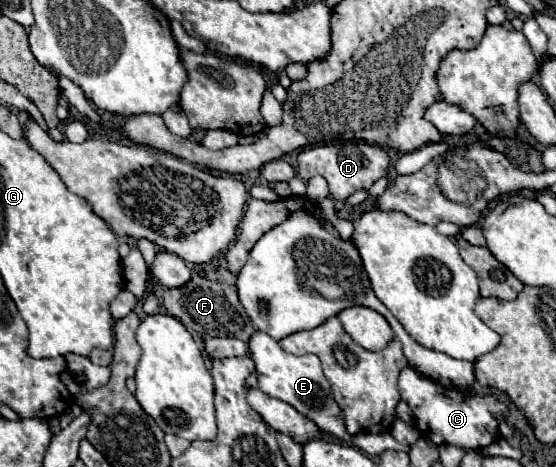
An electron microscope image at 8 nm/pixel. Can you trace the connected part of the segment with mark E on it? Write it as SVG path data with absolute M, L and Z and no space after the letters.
M256 331L250 341L250 357L256 365L256 373L258 373L258 389L262 389L266 395L276 397L288 405L292 405L300 415L304 415L306 419L310 419L318 429L334 435L336 439L350 443L352 435L346 431L344 425L344 417L342 417L342 409L338 407L338 403L334 401L332 395L332 387L328 383L328 379L322 373L322 365L320 359L316 355L290 355L286 351L282 351L282 347L278 345L276 339L272 339L270 335Z

